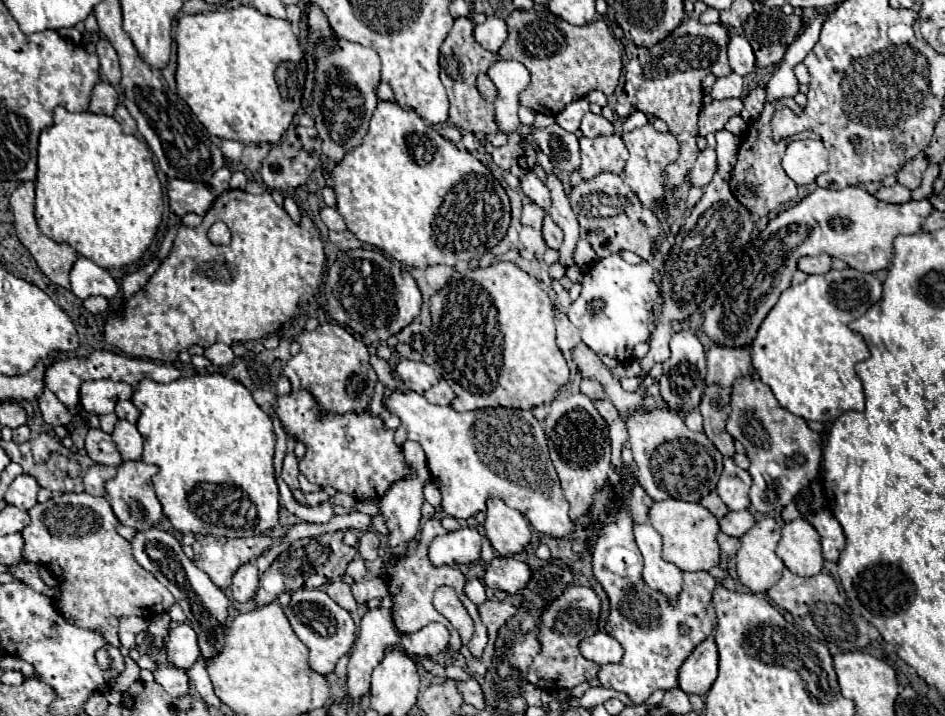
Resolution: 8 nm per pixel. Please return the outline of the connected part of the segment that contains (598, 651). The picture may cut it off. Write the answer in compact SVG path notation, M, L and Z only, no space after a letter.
M597 632L581 642L581 654L597 664L617 664L623 658L623 648L607 632Z

